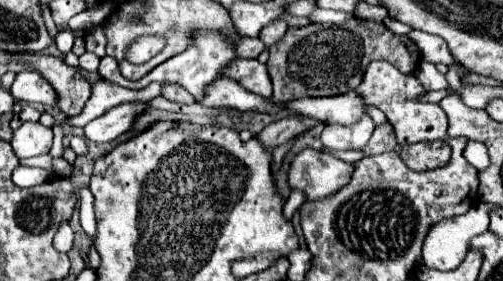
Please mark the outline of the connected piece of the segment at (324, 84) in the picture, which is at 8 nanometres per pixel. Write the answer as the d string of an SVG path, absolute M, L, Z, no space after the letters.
M351 18L341 26L309 24L307 28L289 28L285 38L269 48L269 54L267 72L273 82L273 100L277 102L355 90L373 60L385 60L403 74L415 74L419 66L419 48L413 40L393 34L383 22L359 18Z

